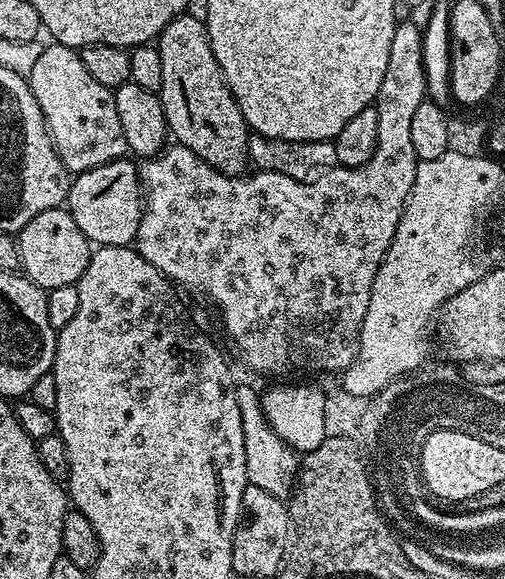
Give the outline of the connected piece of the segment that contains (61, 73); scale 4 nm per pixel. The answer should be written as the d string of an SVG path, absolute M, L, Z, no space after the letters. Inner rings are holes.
M57 42L47 43L36 66L32 66L28 79L32 94L44 114L52 146L67 173L87 172L127 155L124 129L116 115L113 91L100 86L100 82L88 74L81 55L75 49Z

